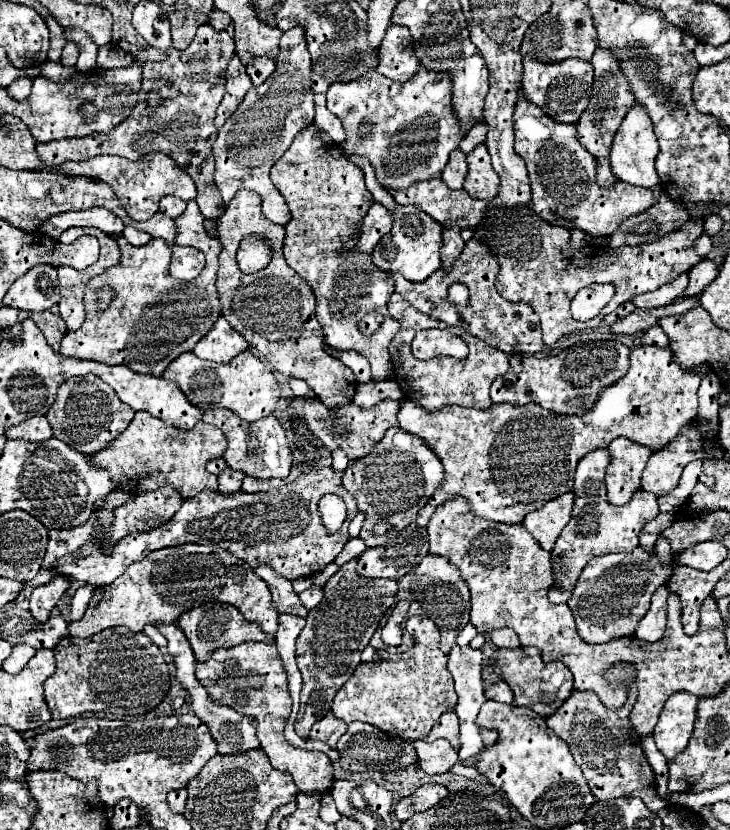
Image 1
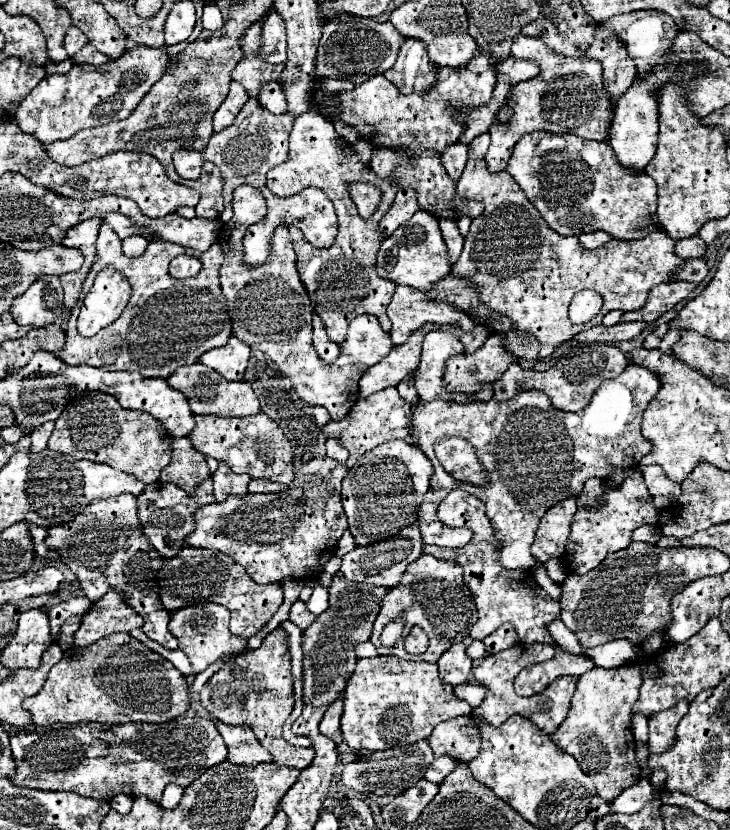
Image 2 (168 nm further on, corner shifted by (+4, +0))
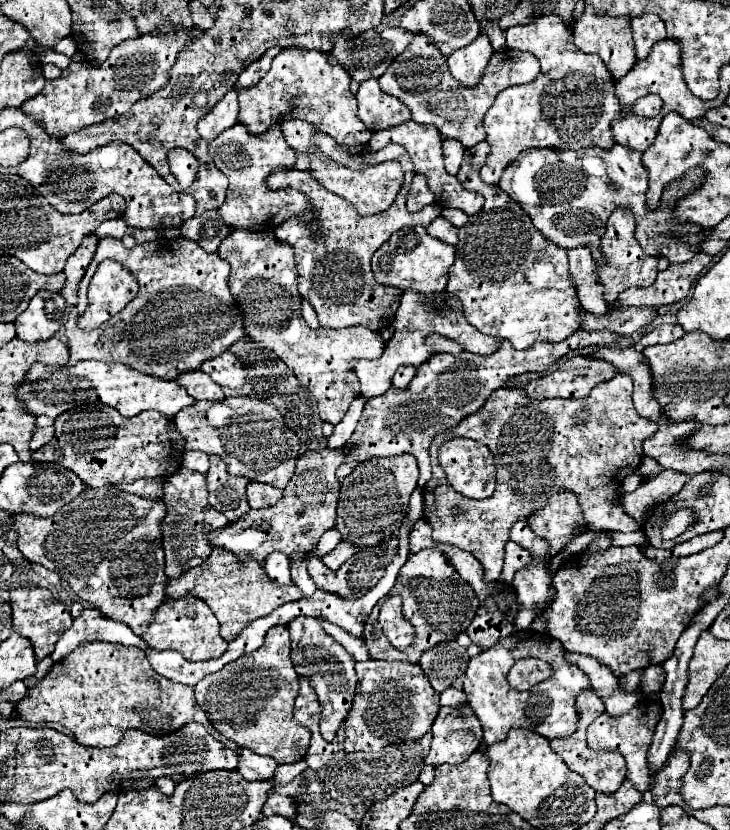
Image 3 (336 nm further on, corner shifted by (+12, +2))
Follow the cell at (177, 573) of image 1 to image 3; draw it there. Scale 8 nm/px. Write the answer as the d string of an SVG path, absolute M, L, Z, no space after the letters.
M212 548L212 554L206 558L204 564L186 570L180 578L168 578L166 598L184 598L188 594L202 598L212 608L212 612L218 616L220 622L220 634L228 642L234 640L236 634L240 634L240 630L250 622L254 622L256 618L262 618L264 614L276 610L280 604L298 600L302 596L296 584L282 588L274 586L266 576L266 572L254 560L240 564L232 552L222 548Z

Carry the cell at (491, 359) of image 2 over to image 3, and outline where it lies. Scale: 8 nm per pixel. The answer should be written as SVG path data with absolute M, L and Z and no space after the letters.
M580 330L566 338L564 342L536 342L528 350L516 350L508 340L500 340L500 350L490 356L480 356L472 352L462 352L458 356L452 354L434 354L428 362L424 362L414 380L408 388L396 390L390 388L386 394L368 398L360 422L350 436L348 444L344 446L346 460L338 468L338 478L342 480L352 472L360 462L372 456L398 456L398 454L412 454L420 466L420 482L424 486L432 478L430 474L430 458L428 458L428 444L434 434L456 426L462 418L476 412L486 398L510 376L518 376L524 372L544 372L564 354L584 346L612 346L618 340L616 334L604 332L586 332Z

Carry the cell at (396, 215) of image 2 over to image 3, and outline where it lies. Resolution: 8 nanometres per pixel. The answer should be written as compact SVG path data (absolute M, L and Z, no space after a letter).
M416 174L412 178L412 184L410 184L410 190L408 190L408 198L406 198L406 208L410 212L418 212L422 210L424 206L432 204L434 202L434 194L428 190L426 186L426 178Z

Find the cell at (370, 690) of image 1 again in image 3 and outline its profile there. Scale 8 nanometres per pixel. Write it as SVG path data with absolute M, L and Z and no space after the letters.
M366 660L356 662L358 686L352 708L344 720L346 726L346 752L378 752L386 744L418 740L430 730L438 710L440 694L430 686L420 664L402 660Z

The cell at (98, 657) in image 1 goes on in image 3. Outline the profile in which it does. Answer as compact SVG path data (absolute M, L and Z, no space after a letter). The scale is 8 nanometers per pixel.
M88 642L56 662L50 672L28 690L28 698L16 704L16 714L32 724L58 722L64 728L72 730L74 738L80 744L104 748L118 744L128 728L138 728L150 734L168 734L182 728L192 720L192 692L190 686L160 676L150 666L140 648L108 642Z

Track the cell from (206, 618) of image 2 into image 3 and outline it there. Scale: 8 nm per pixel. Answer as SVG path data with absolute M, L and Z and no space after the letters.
M184 596L180 600L164 600L160 608L156 610L152 626L142 634L144 642L156 650L178 650L186 660L190 662L204 662L212 658L220 658L228 642L220 636L220 624L210 606L196 598L196 596Z

